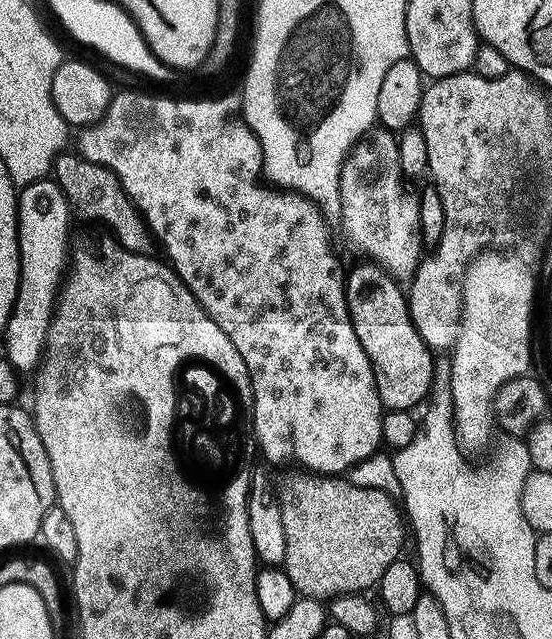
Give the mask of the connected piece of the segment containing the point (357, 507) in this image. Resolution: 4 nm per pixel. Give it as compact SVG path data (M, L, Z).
M314 475L309 480L293 476L279 491L283 531L287 537L284 570L298 597L328 602L335 596L365 594L376 589L383 570L402 559L401 546L407 540L407 524L398 501L390 493L360 488L340 475Z

